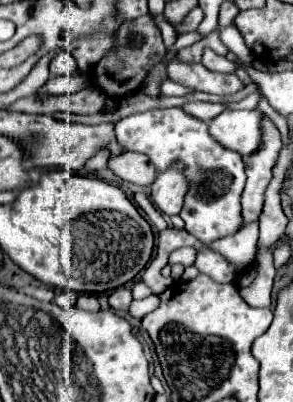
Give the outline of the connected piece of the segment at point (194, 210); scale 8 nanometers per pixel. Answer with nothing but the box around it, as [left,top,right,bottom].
[115,107,245,243]

